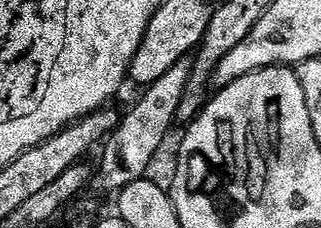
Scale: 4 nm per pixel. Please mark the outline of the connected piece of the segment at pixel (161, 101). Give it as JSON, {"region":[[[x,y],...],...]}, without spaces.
{"region":[[[184,58],[178,60],[157,82],[146,85],[142,89],[143,97],[132,106],[120,119],[114,132],[107,137],[102,145],[103,157],[99,160],[99,168],[92,175],[89,185],[90,191],[111,192],[117,194],[125,186],[144,179],[155,160],[155,155],[163,148],[171,127],[179,120],[181,98],[185,94],[185,86],[191,77],[192,61]]]}

